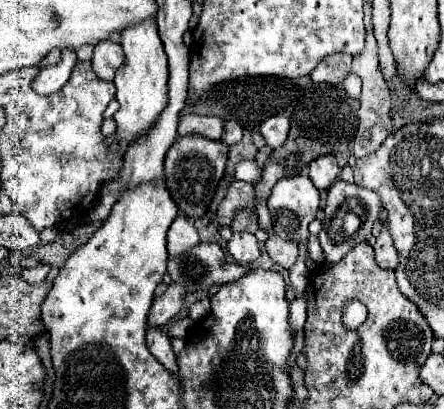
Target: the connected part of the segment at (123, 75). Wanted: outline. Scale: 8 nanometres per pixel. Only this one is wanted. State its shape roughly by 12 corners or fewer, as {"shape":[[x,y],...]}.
{"shape":[[154,18],[122,30],[116,136],[132,144],[166,108]]}

